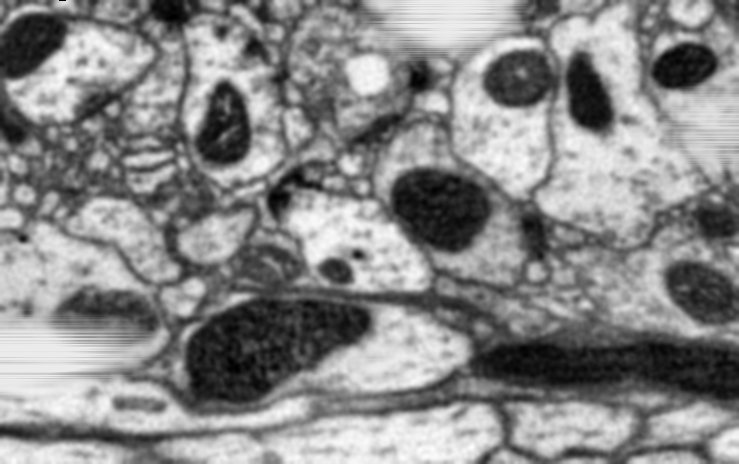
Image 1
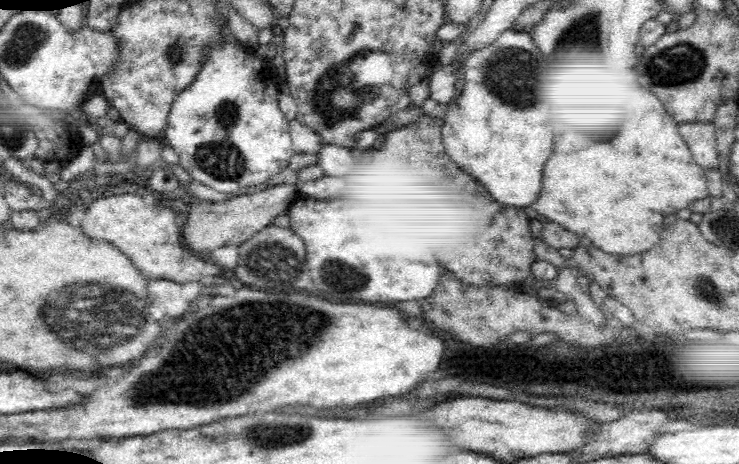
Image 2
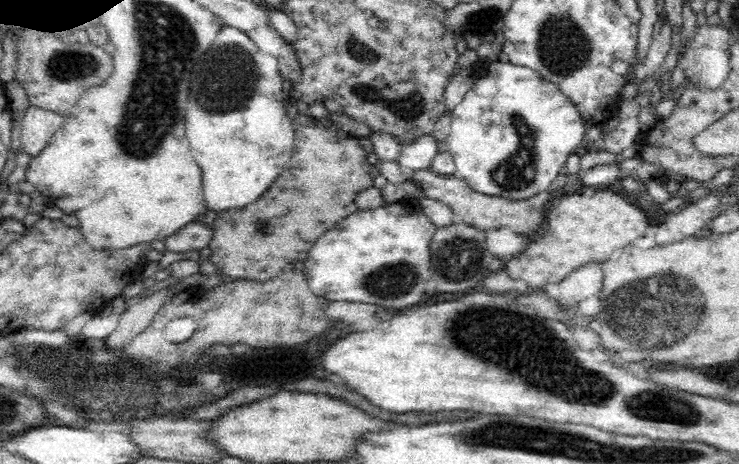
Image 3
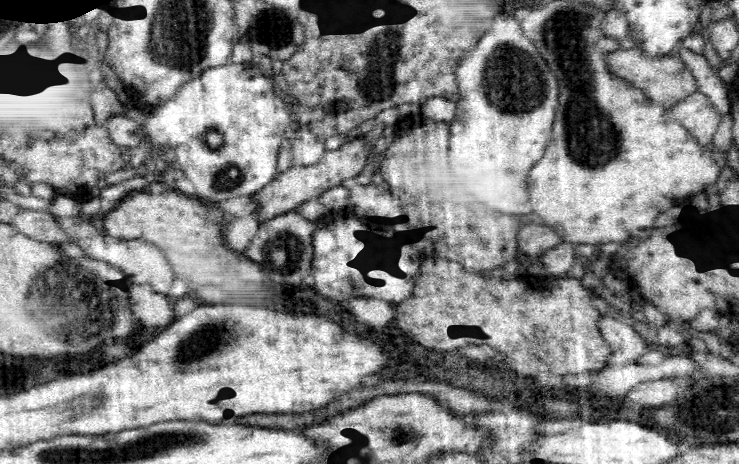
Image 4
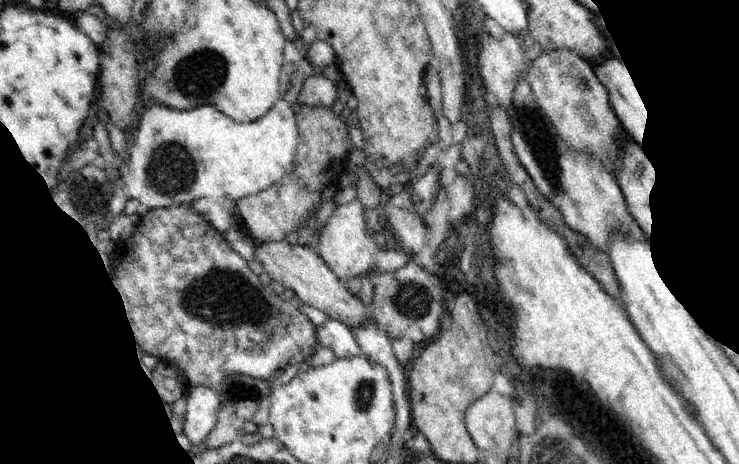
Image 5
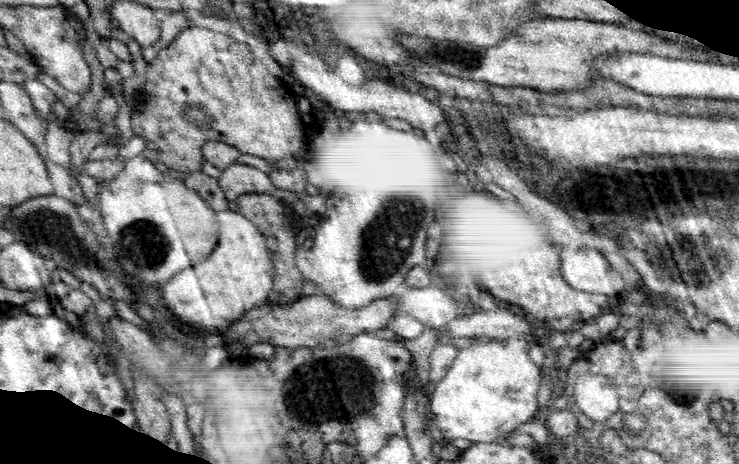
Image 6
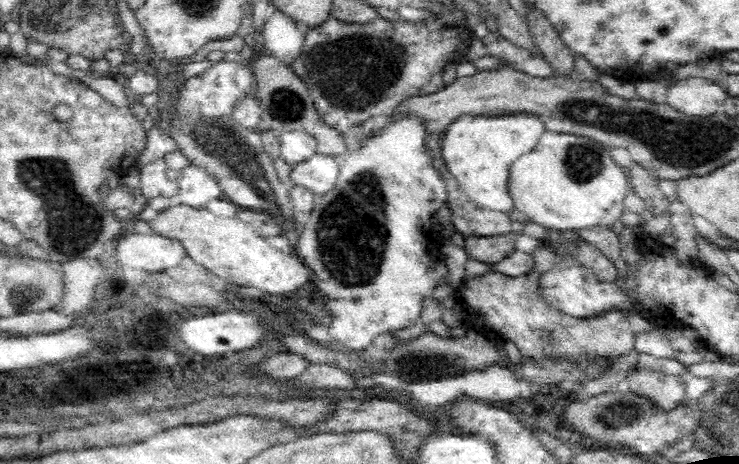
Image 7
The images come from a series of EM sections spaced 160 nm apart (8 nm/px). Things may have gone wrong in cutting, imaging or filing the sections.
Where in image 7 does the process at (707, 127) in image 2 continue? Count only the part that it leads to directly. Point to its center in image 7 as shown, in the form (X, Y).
(694, 97)

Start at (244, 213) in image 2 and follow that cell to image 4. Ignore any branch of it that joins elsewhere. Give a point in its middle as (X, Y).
(289, 190)

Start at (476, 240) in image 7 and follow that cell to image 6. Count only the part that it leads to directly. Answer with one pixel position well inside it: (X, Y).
(238, 179)

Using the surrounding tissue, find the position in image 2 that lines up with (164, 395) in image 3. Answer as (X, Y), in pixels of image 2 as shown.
(574, 395)

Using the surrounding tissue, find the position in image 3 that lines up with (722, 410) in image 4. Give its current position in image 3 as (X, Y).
(16, 410)

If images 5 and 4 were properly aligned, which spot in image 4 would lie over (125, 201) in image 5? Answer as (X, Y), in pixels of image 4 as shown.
(503, 25)

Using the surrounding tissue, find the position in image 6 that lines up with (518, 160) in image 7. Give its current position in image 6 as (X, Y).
(207, 261)

